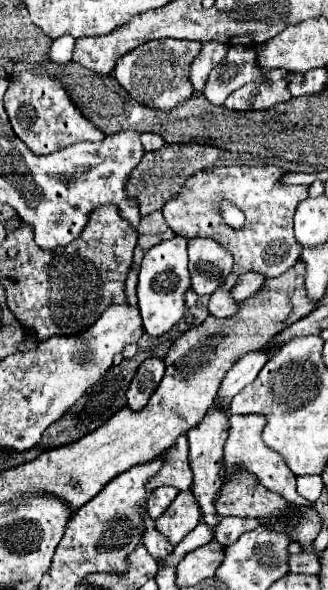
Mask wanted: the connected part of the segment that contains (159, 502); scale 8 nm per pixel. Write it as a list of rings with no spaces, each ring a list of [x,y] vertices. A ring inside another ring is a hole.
[[[157,487],[149,495],[149,499],[147,499],[147,511],[149,511],[149,515],[153,519],[157,519],[171,505],[171,501],[177,497],[177,493],[179,491],[175,487]]]

